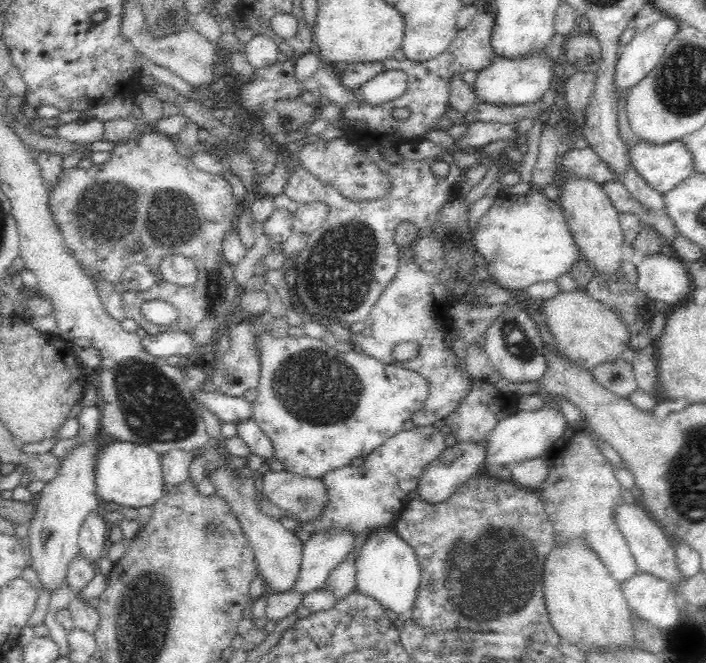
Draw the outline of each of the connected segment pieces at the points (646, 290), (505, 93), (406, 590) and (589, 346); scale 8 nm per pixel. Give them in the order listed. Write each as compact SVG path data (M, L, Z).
M667 250L643 258L637 266L636 286L642 295L668 312L690 292L688 271L680 258L673 258Z
M546 53L533 54L531 57L518 57L517 59L504 59L496 57L492 64L479 70L477 77L472 82L472 91L477 101L491 106L530 106L541 101L546 91L550 88L552 80L552 62L546 58Z
M393 527L369 534L356 559L356 590L371 596L400 618L412 618L415 600L420 588L421 573L414 549L404 542Z
M582 287L574 288L570 291L558 290L554 296L541 301L540 307L544 323L550 329L552 337L554 337L557 350L562 352L568 359L571 359L580 368L590 371L600 362L616 360L618 356L623 355L632 362L632 358L629 355L633 356L636 353L633 353L632 350L626 347L628 346L628 329L626 329L626 325L622 323L622 319L610 307L606 307L606 305L594 300Z

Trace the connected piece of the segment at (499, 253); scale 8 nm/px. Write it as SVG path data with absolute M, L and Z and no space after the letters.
M531 189L522 196L512 196L512 198L498 196L496 202L494 201L486 213L478 219L472 234L476 251L486 261L491 280L512 293L528 288L534 282L555 281L558 276L566 274L582 258L582 253L576 247L572 233L568 230L564 213L560 212L556 200L548 199L540 190Z

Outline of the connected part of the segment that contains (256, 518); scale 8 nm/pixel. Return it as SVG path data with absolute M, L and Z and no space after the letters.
M218 468L204 479L212 483L216 489L214 496L224 499L233 516L238 520L246 539L252 545L257 568L260 570L260 578L264 580L265 585L270 584L270 588L274 588L277 592L286 592L292 589L300 573L303 546L296 533L288 531L282 527L279 520L260 511L260 500L254 493L254 482L258 481L258 476L239 479L232 470Z

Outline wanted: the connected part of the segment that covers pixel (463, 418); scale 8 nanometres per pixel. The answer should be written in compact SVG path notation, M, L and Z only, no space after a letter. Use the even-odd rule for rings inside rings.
M474 379L470 382L470 388L466 396L460 400L460 404L443 418L445 425L450 428L451 435L456 438L458 444L464 442L478 444L486 442L492 429L503 419L512 416L517 409L517 400L519 396L516 393L506 393L494 387L493 381L484 379Z

